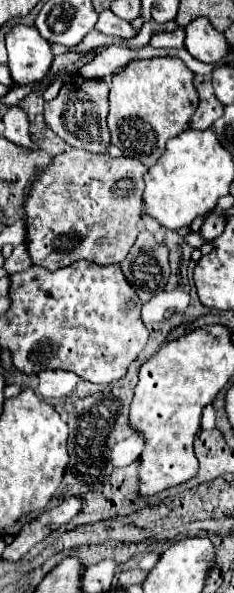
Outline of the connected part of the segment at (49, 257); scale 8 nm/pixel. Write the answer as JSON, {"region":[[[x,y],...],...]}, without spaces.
{"region":[[[81,149],[53,157],[45,173],[29,187],[25,201],[25,243],[33,263],[49,271],[79,259],[91,259],[97,265],[121,263],[139,233],[145,171],[147,167],[135,159],[113,159]]]}

